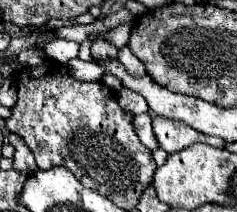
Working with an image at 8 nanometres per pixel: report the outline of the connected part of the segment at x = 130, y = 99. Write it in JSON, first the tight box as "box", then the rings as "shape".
{"box":[116,88,148,114],"shape":[[[120,88],[116,92],[116,96],[118,96],[118,104],[120,104],[120,108],[124,108],[124,112],[128,112],[128,114],[144,114],[144,112],[148,112],[146,100],[140,94],[132,92],[130,88]]]}

